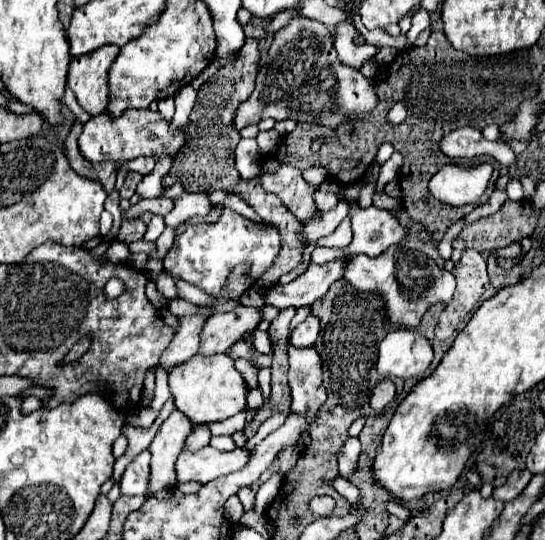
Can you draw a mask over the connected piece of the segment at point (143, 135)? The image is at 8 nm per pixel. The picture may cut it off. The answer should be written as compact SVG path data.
M126 110L126 114L118 118L112 118L110 114L94 116L84 124L82 134L78 138L80 152L90 162L134 160L140 156L152 156L158 162L164 154L176 158L184 142L186 142L186 130L184 128L172 130L172 124L166 122L160 112L152 110Z

